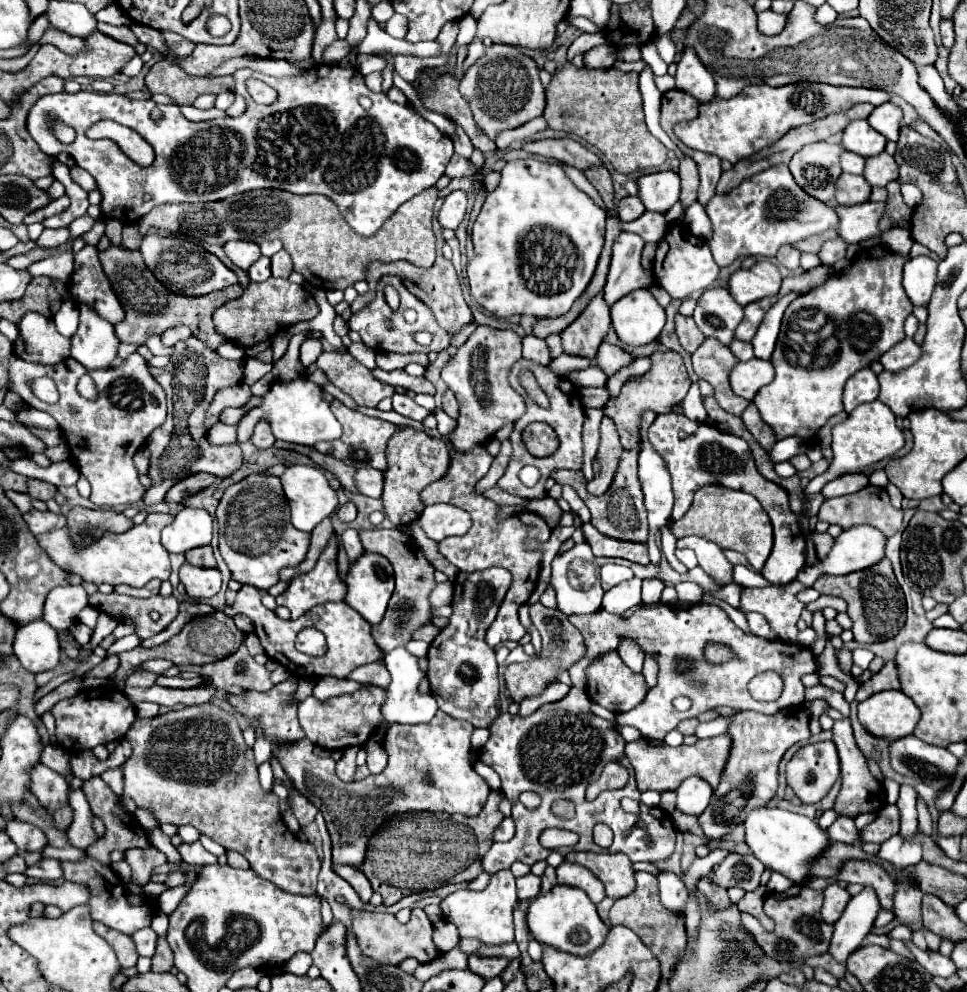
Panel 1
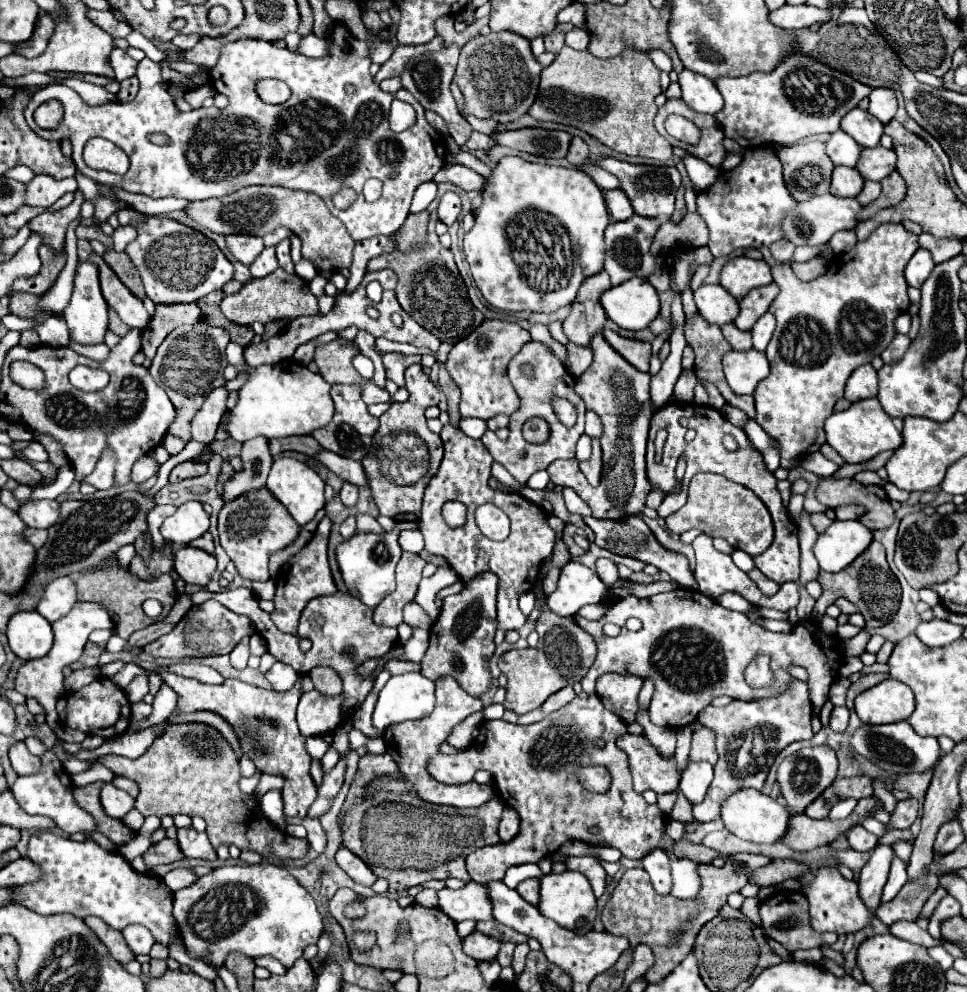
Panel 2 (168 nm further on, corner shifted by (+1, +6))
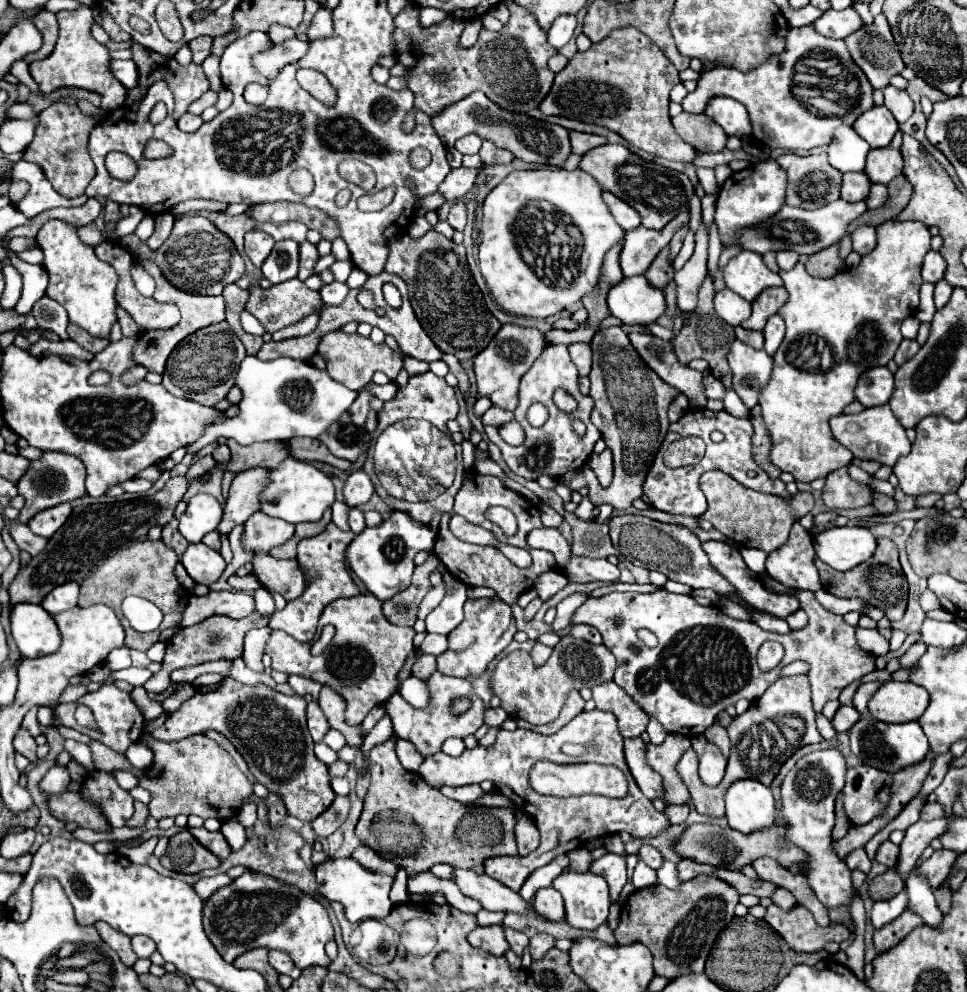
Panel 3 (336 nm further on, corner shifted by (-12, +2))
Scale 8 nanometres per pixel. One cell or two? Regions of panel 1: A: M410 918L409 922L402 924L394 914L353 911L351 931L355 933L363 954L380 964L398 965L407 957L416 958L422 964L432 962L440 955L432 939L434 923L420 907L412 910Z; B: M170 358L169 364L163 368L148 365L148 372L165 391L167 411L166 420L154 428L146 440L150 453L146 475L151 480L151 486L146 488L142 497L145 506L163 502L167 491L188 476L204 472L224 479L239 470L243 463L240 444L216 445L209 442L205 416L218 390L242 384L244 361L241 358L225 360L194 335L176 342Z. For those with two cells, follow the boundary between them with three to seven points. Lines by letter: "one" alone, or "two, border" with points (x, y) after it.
A: one
B: one

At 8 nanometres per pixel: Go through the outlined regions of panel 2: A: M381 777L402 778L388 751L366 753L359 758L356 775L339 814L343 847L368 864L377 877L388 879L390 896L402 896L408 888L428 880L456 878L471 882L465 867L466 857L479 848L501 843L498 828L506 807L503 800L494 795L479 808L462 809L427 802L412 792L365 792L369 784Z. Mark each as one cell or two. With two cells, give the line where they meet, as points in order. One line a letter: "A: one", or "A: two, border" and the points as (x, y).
A: one

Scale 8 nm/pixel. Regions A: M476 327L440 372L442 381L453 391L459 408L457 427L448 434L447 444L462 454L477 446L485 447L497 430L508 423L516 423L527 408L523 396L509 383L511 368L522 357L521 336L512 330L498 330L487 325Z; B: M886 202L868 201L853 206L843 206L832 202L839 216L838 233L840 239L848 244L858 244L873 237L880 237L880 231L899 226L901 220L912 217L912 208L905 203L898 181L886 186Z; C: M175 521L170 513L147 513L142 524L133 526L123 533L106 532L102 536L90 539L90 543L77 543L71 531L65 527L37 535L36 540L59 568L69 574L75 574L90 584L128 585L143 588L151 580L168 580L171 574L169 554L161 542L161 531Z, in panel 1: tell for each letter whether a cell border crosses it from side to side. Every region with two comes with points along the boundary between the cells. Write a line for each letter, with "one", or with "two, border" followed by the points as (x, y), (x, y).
A: one
B: two, border (886, 202), (883, 215), (879, 221), (880, 230)
C: one

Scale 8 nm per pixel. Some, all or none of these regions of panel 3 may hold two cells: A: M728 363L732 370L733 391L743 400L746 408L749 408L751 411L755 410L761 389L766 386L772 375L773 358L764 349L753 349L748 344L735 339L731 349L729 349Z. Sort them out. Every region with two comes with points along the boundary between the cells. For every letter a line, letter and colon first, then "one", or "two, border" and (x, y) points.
A: one

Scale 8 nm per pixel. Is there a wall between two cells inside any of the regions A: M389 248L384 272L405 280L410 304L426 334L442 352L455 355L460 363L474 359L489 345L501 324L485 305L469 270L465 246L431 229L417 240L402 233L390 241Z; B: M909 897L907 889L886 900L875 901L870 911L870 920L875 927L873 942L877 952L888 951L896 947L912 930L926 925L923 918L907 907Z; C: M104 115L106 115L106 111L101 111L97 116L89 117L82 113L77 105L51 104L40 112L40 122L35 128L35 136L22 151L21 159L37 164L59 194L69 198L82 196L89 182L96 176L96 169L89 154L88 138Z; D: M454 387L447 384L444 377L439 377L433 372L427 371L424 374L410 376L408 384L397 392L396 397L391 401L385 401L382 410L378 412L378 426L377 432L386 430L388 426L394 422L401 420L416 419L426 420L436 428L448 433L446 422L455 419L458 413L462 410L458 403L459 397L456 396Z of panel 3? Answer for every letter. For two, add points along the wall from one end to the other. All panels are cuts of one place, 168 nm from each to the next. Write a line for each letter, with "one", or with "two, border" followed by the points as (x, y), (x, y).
A: one
B: two, border (907, 908), (894, 919), (876, 929)
C: one
D: one

